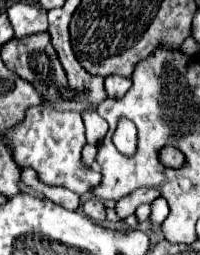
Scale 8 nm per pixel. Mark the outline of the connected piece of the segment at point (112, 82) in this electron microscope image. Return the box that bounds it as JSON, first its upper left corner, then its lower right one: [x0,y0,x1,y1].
[104,75,132,99]

